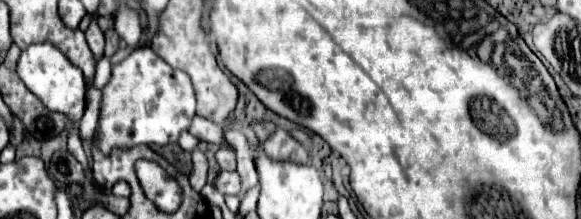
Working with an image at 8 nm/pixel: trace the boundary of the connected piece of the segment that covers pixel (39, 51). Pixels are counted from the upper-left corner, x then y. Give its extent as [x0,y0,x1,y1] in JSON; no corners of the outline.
[18,42,86,120]

